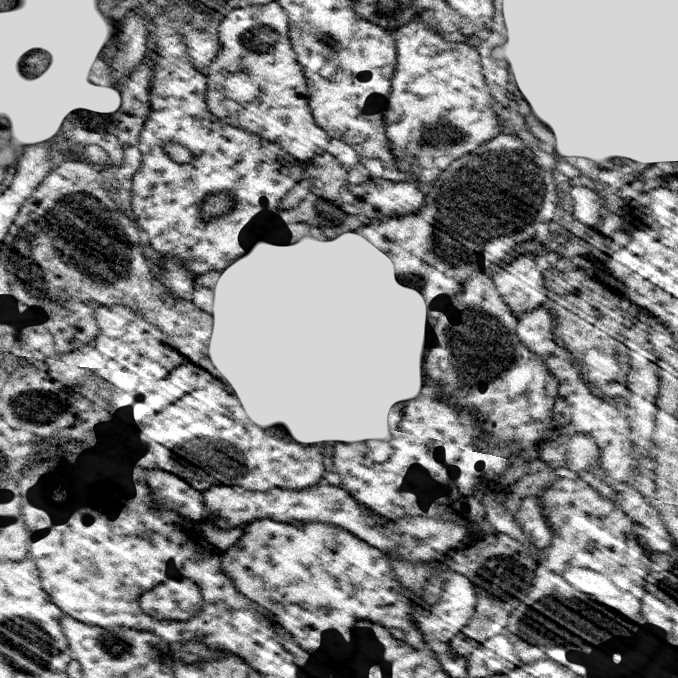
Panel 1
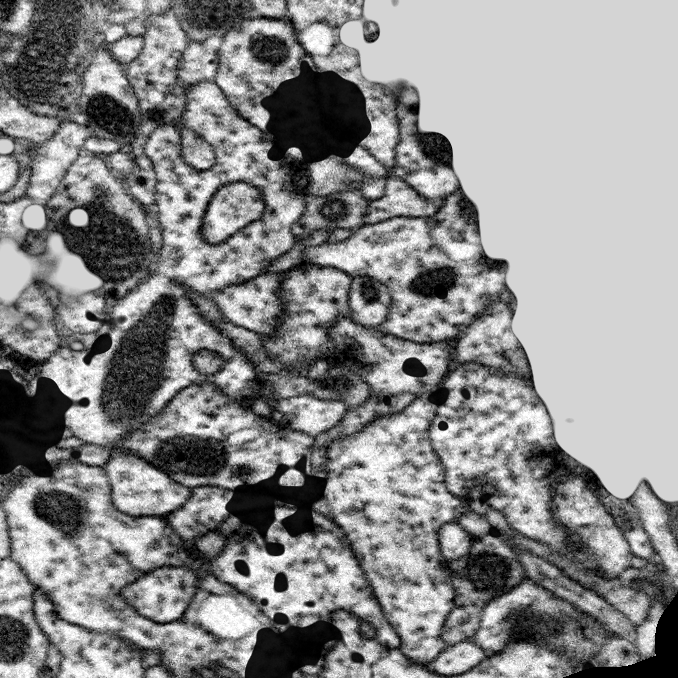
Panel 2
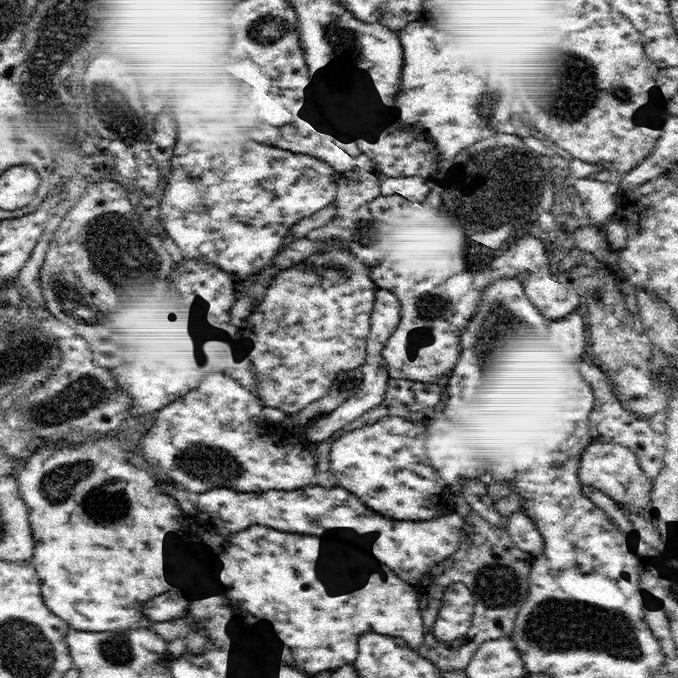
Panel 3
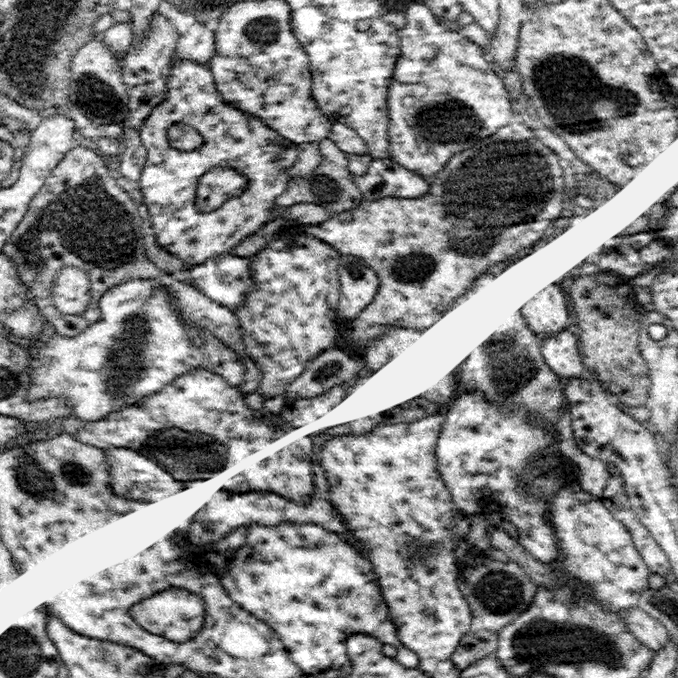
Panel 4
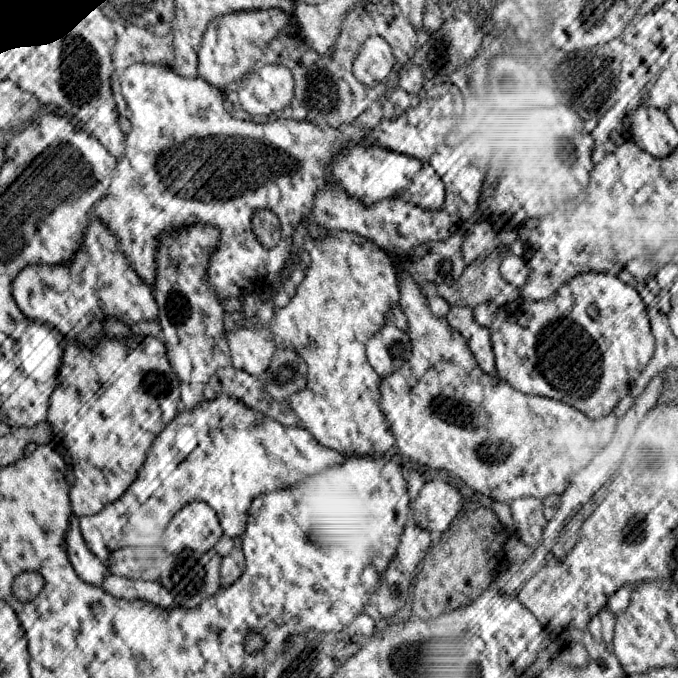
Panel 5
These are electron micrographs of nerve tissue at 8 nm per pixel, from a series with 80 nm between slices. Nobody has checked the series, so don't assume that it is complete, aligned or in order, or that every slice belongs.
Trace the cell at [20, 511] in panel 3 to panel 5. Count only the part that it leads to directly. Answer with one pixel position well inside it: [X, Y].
[4, 107]

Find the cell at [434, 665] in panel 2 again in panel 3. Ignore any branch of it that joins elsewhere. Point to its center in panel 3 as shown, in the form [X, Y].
[497, 662]

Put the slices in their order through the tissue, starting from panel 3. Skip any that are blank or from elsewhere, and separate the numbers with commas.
3, 1, 4, 2, 5

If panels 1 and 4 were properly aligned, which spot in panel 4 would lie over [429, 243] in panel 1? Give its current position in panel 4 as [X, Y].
[434, 229]

